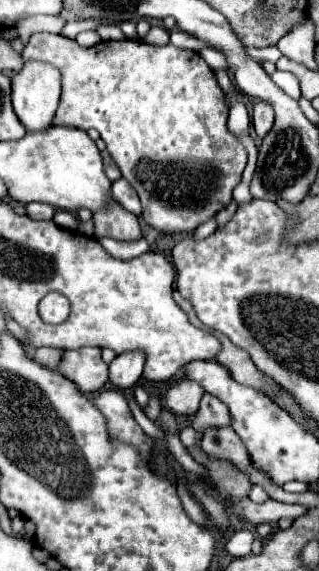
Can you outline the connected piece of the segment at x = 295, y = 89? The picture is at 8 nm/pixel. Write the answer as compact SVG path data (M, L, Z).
M275 72L275 74L271 74L271 80L287 94L287 96L291 96L291 98L295 98L295 100L299 100L299 96L301 96L301 90L299 90L299 82L297 82L297 78L293 76L293 74L287 74L287 72Z

